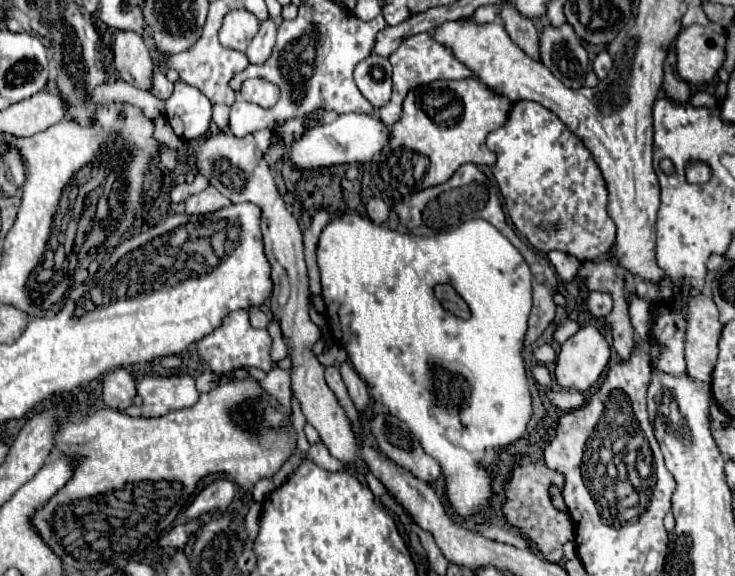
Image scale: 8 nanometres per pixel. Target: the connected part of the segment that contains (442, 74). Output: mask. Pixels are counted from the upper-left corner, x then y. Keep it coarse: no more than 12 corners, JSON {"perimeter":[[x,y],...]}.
{"perimeter":[[428,33],[390,55],[392,99],[380,119],[392,127],[412,87],[436,79],[476,79]]}

